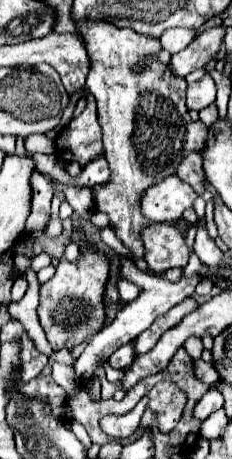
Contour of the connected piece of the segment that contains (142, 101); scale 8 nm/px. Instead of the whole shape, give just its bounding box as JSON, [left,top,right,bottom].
[77,21,209,257]

